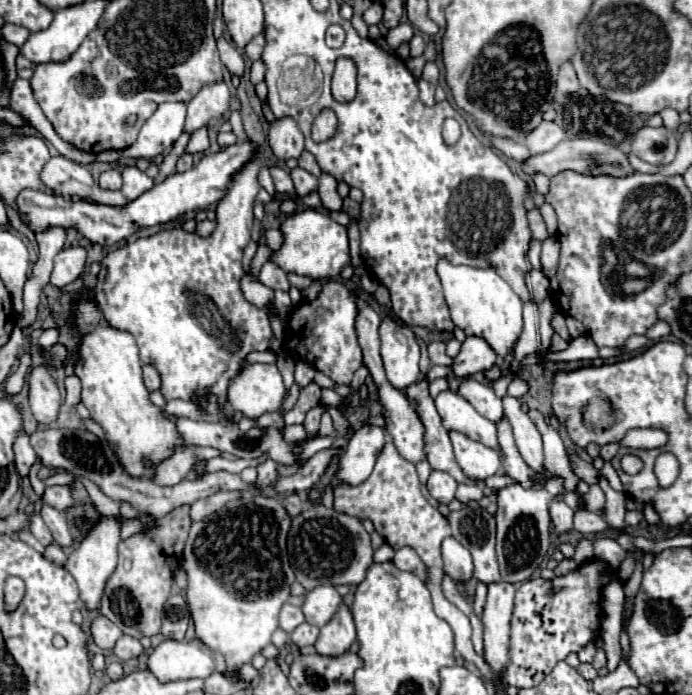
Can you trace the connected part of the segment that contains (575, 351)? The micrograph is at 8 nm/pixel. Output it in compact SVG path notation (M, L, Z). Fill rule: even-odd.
M580 336L576 342L572 342L564 352L550 352L546 356L548 362L558 362L558 360L596 360L598 358L598 348L592 342L590 336Z

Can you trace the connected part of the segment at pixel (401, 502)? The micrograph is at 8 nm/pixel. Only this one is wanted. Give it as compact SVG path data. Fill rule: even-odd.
M386 442L378 460L376 460L376 466L374 466L374 472L362 482L362 484L338 484L334 488L334 508L336 512L342 512L342 514L348 514L348 516L354 516L354 518L360 518L360 520L372 520L376 532L394 548L404 548L404 546L410 546L418 552L418 556L422 558L424 566L426 566L426 588L430 590L430 596L432 596L432 604L434 604L434 610L436 614L446 620L456 636L456 650L466 658L466 660L472 660L476 654L474 648L472 648L472 640L470 640L470 634L472 634L472 626L470 626L470 620L464 612L460 612L454 604L450 604L444 594L442 594L442 578L444 578L444 570L442 570L442 554L440 554L440 546L442 546L442 540L450 536L450 524L448 520L438 512L434 510L426 498L422 496L420 492L420 480L418 480L418 474L416 474L416 468L414 464L408 464L408 460L404 460L396 446L392 442Z

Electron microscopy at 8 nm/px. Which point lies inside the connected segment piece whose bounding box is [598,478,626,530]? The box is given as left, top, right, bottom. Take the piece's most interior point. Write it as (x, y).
(614, 511)

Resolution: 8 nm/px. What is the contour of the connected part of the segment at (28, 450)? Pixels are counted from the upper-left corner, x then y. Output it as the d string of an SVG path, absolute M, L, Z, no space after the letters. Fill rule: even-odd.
M22 432L20 434L20 440L16 440L16 468L18 468L18 474L20 476L28 476L30 468L34 466L36 462L36 454L32 452L32 446L28 444L28 434Z

